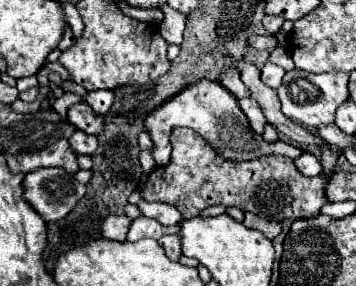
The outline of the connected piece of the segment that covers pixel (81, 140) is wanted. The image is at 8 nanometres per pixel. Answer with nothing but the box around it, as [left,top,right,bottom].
[69,130,97,156]

